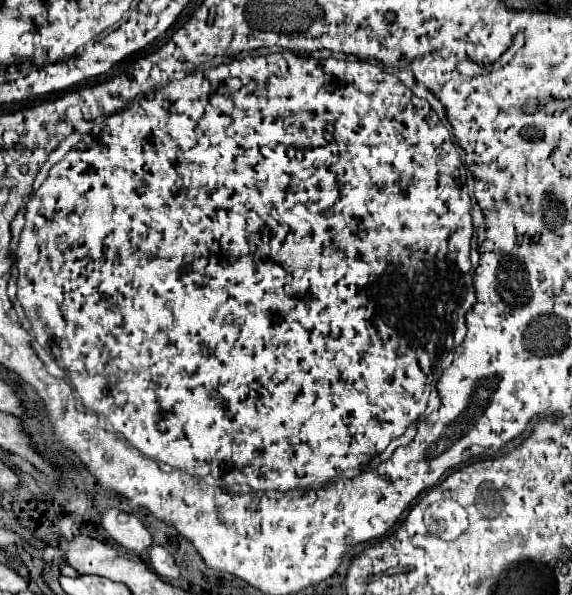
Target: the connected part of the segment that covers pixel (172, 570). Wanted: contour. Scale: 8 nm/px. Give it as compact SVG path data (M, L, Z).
M153 546L153 548L149 548L147 554L149 554L149 566L159 576L167 576L167 578L179 576L179 566L175 564L175 558L163 546Z

